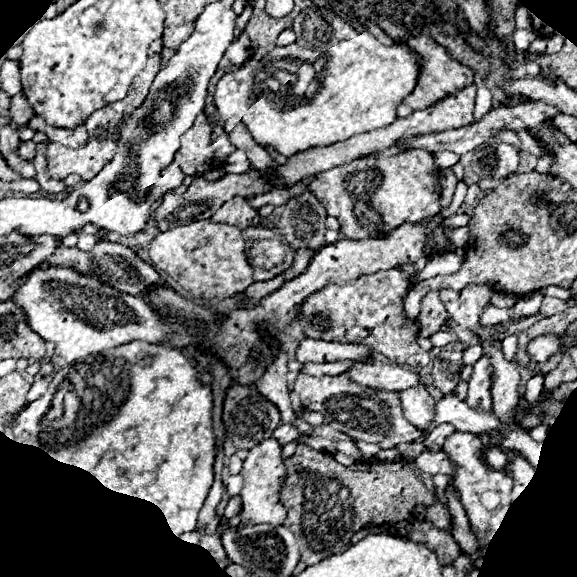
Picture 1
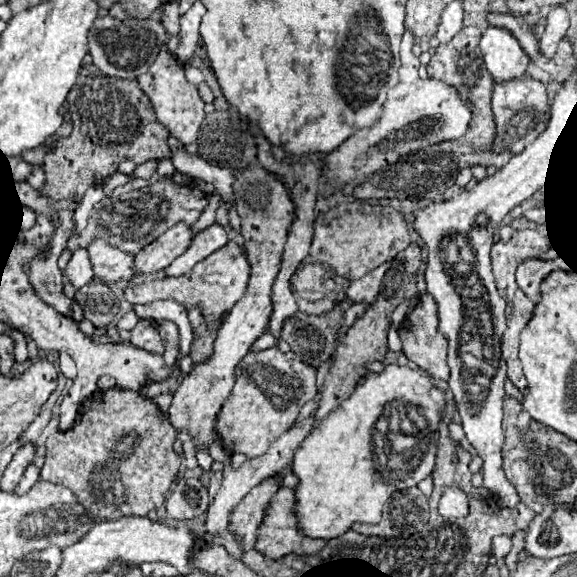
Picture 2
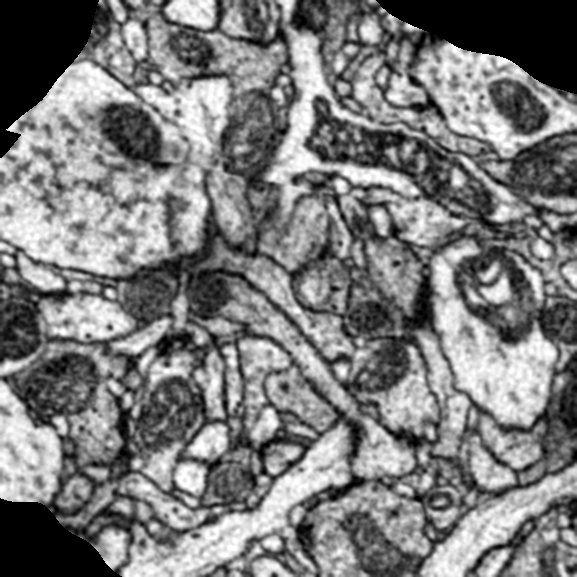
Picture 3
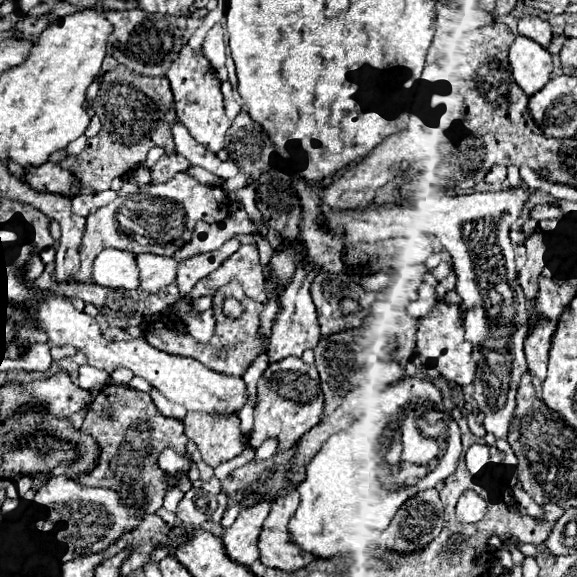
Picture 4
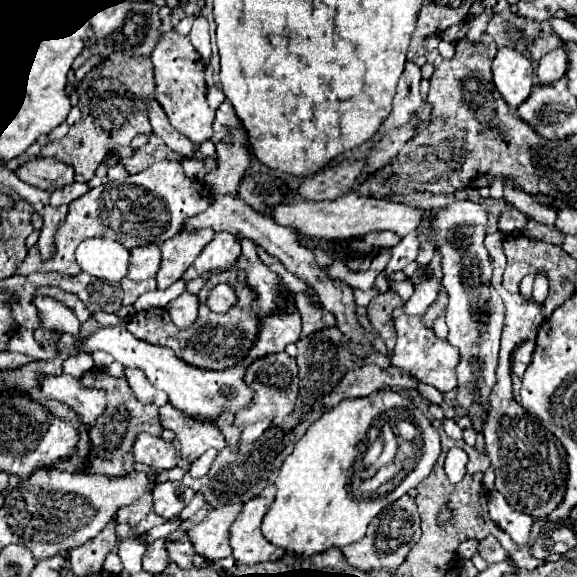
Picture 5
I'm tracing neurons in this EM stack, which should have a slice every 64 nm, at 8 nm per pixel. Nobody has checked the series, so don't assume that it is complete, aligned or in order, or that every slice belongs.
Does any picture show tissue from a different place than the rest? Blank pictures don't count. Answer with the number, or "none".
none

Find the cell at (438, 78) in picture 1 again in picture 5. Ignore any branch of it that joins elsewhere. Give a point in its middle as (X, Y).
(249, 546)

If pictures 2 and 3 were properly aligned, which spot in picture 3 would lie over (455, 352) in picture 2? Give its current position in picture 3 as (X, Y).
(425, 191)

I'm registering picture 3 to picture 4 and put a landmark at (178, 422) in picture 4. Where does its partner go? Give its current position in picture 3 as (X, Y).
(360, 487)

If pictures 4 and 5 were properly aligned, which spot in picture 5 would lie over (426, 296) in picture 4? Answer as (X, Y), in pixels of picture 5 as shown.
(407, 300)

